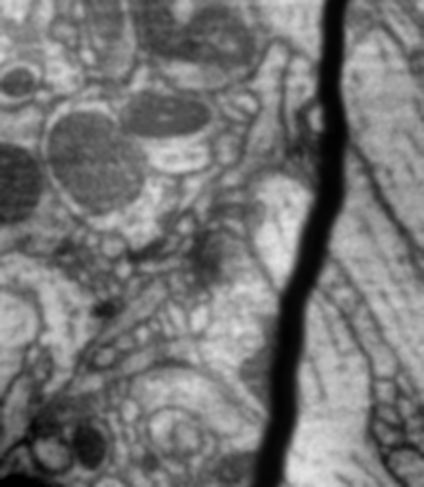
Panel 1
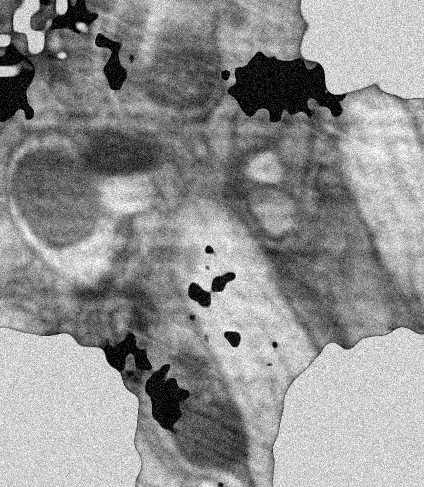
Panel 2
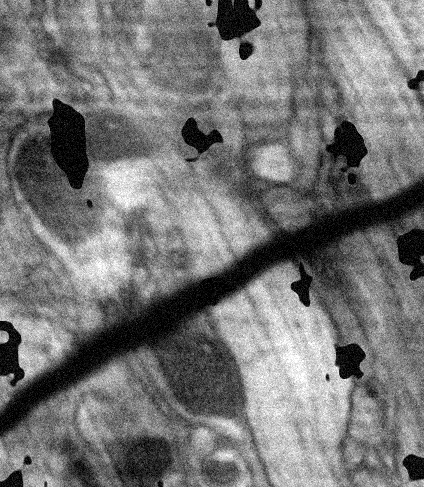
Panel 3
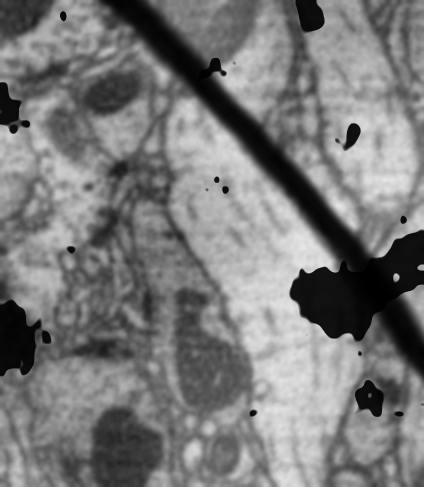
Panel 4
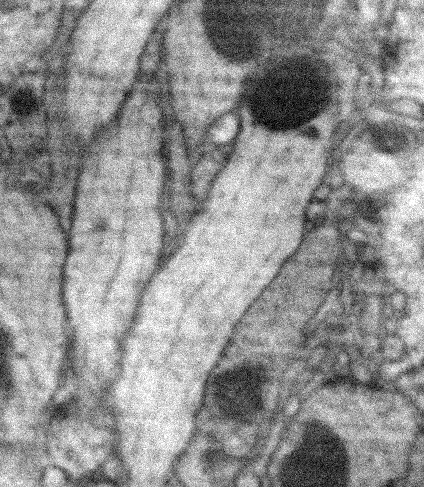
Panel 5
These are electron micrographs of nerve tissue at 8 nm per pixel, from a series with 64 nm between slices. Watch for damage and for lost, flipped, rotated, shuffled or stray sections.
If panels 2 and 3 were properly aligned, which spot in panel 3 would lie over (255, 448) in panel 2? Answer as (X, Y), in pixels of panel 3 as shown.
(254, 394)

